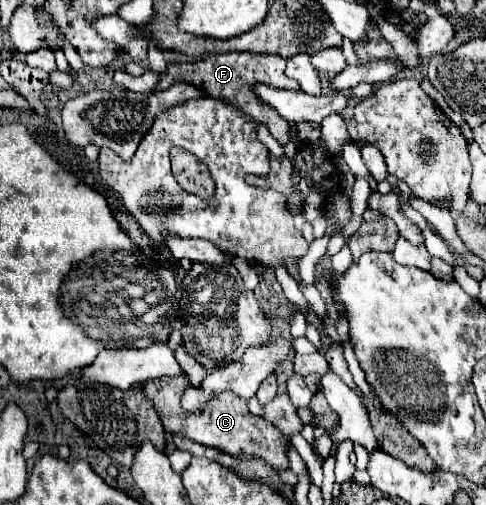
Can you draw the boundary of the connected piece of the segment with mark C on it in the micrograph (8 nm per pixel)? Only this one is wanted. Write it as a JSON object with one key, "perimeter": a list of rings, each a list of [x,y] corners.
{"perimeter":[[[174,376],[174,378],[160,378],[152,382],[144,382],[144,394],[154,402],[154,408],[164,424],[166,434],[182,434],[194,442],[200,442],[210,448],[218,448],[230,456],[258,456],[274,470],[288,470],[288,458],[284,458],[284,434],[270,422],[266,422],[260,416],[254,416],[246,408],[246,400],[224,392],[222,396],[214,398],[212,404],[200,412],[200,414],[188,414],[180,406],[180,394],[184,388],[188,388],[190,382],[186,376]]]}

